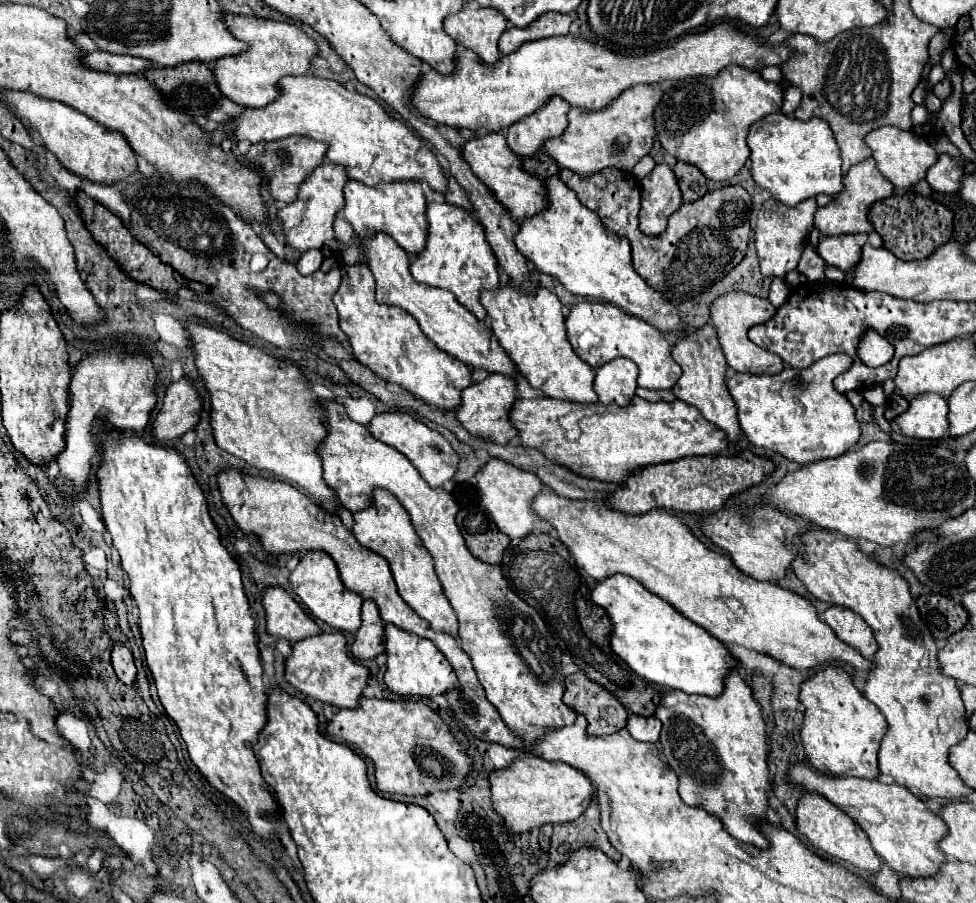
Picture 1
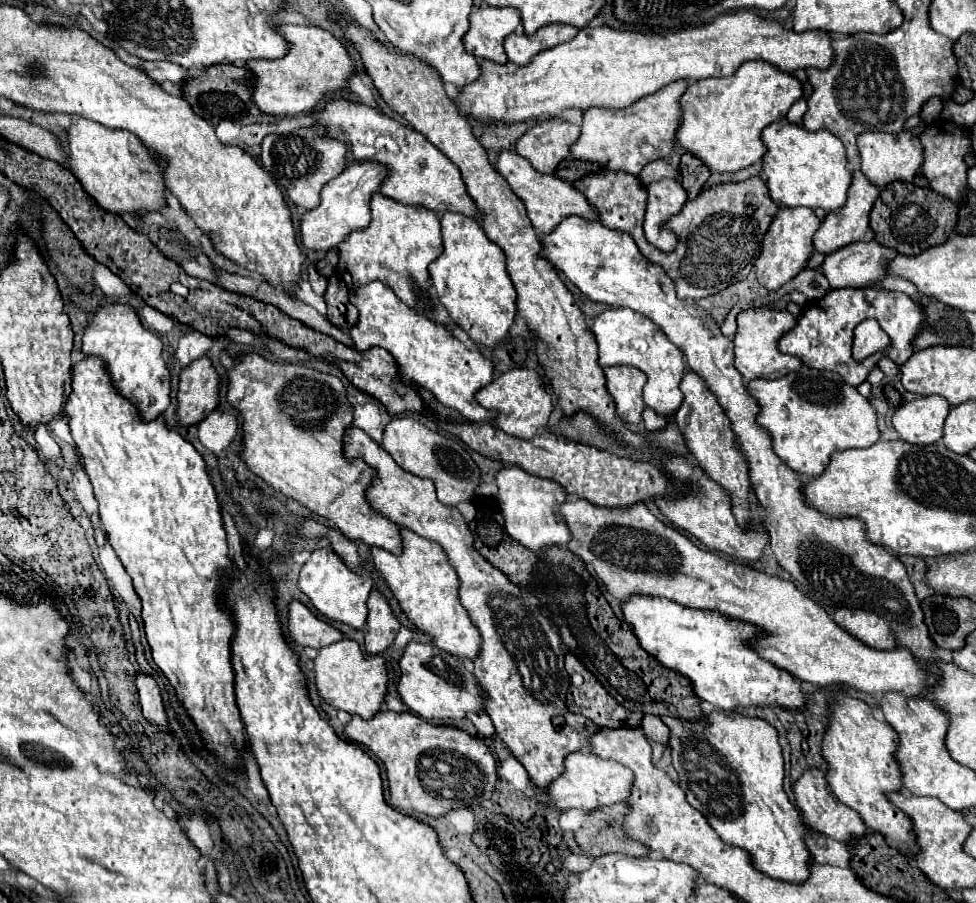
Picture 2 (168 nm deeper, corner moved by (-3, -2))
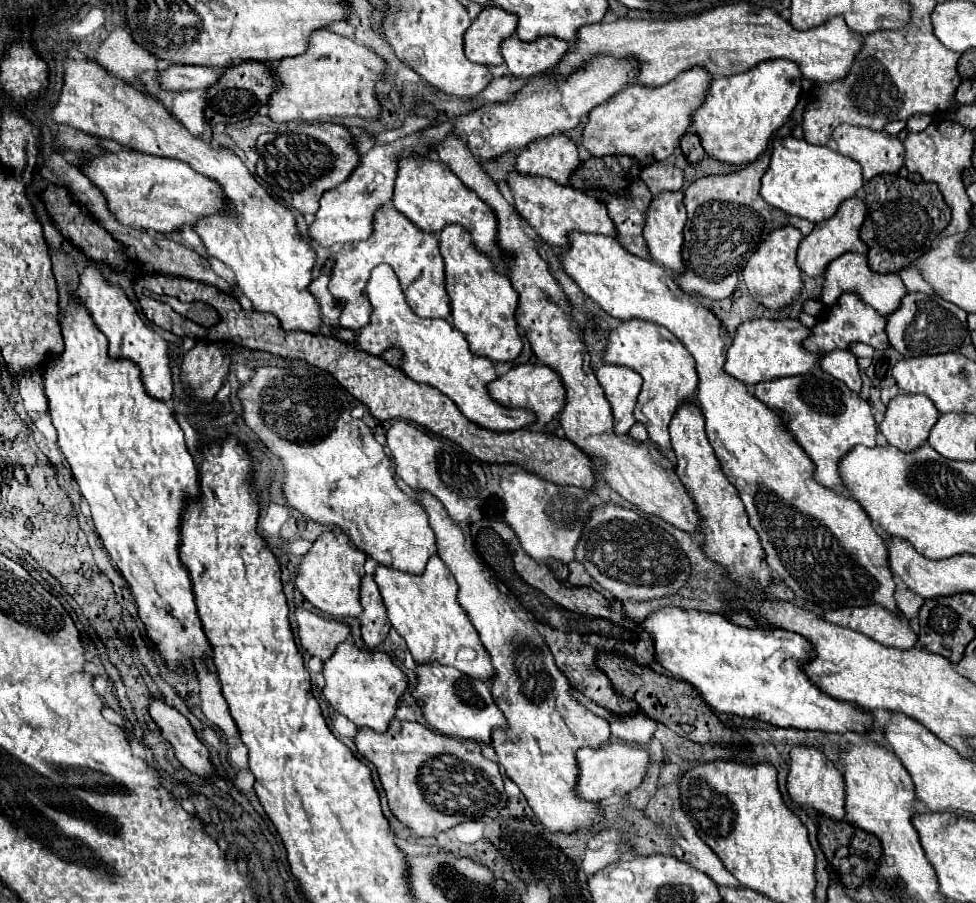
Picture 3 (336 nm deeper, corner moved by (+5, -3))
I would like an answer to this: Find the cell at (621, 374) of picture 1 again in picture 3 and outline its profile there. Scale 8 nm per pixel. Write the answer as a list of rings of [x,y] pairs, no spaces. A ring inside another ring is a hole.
[[[605,363],[595,371],[595,377],[605,391],[607,401],[611,403],[615,433],[617,435],[627,433],[635,423],[633,409],[637,403],[637,395],[641,391],[641,375],[635,373],[633,369]]]

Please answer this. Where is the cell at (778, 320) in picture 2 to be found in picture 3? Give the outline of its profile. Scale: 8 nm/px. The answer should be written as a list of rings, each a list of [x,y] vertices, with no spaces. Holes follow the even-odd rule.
[[[753,319],[737,329],[737,337],[733,339],[733,345],[727,351],[727,361],[725,361],[725,371],[743,381],[745,385],[757,385],[761,381],[771,381],[779,377],[793,377],[793,375],[803,375],[815,367],[815,363],[821,359],[821,355],[811,353],[803,347],[803,341],[809,337],[809,329],[797,321],[797,319]]]

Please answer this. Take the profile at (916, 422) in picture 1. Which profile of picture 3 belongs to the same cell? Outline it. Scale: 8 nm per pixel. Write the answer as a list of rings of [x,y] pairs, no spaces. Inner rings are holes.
[[[901,393],[887,405],[879,431],[901,451],[915,451],[927,441],[931,427],[937,423],[937,407],[925,395]]]

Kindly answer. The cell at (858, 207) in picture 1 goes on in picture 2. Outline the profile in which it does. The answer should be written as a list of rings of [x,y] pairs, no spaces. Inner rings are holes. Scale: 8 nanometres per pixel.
[[[855,170],[853,172],[853,184],[849,188],[849,194],[847,194],[847,202],[845,206],[841,206],[839,210],[835,212],[829,212],[825,214],[825,220],[821,222],[819,230],[815,232],[813,236],[813,244],[815,244],[815,250],[821,252],[821,254],[831,254],[833,250],[839,250],[841,246],[847,246],[851,242],[869,242],[873,240],[873,230],[869,228],[869,212],[873,208],[873,202],[879,198],[879,188],[875,184],[871,184],[865,174],[861,170]]]

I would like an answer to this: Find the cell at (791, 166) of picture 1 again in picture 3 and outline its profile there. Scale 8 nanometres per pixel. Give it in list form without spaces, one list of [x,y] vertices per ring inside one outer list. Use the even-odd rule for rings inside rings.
[[[789,135],[783,139],[773,139],[771,163],[761,179],[761,197],[771,207],[777,207],[787,215],[819,223],[833,217],[843,201],[857,197],[861,187],[861,167],[851,157],[845,157],[831,147],[811,145],[805,139],[795,139]]]

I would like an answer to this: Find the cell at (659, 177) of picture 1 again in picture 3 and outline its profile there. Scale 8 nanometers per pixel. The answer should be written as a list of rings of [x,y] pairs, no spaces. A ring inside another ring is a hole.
[[[663,191],[653,199],[643,229],[653,261],[671,269],[675,275],[685,271],[681,247],[685,227],[685,205],[681,191]]]

